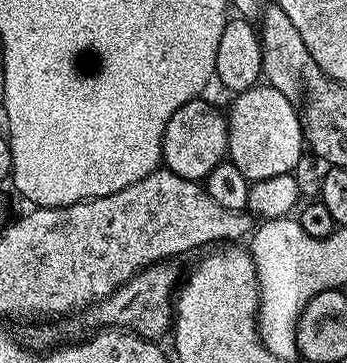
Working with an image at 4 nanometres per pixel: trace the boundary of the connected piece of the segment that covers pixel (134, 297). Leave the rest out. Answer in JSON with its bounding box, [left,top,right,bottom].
[89,262,180,342]

